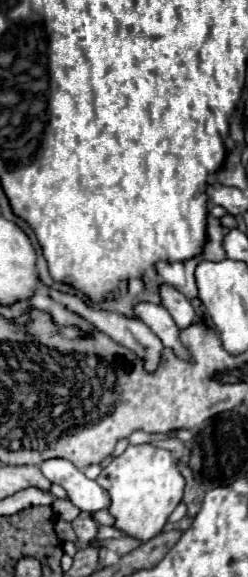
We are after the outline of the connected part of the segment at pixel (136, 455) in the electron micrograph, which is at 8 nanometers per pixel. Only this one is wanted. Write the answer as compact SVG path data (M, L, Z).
M153 444L129 446L121 456L113 458L111 464L101 470L97 482L111 492L109 512L117 520L115 528L139 540L151 540L165 528L169 514L183 498L185 486L173 454Z

